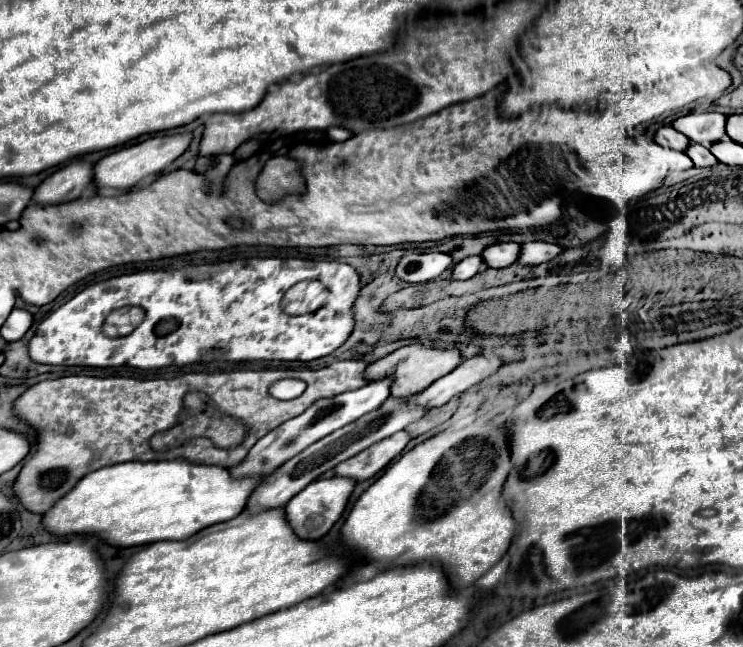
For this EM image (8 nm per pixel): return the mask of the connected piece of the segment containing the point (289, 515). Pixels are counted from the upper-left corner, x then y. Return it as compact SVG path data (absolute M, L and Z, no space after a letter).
M330 477L330 479L312 481L304 491L300 491L296 497L292 497L284 507L286 519L292 525L292 531L300 539L306 539L306 541L318 541L320 537L324 537L330 531L330 527L344 513L354 485L356 485L356 481L344 479L344 477Z

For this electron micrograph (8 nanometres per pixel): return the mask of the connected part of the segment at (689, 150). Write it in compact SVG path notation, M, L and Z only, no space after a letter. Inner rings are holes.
M690 143L690 145L686 147L686 151L684 151L684 153L692 159L694 167L712 167L712 165L716 165L716 163L718 163L718 161L716 161L716 157L714 157L706 147L696 145L696 143Z

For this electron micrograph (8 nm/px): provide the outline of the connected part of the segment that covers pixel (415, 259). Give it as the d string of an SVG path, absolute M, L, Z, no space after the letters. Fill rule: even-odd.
M408 253L396 265L396 277L406 283L426 283L452 265L446 253Z

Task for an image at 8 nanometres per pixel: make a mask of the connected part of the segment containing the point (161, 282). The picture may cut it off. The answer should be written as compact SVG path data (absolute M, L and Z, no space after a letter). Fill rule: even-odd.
M252 257L252 259L234 259L230 263L184 267L176 271L138 271L138 273L120 275L102 283L88 285L74 299L58 307L58 311L50 313L38 325L34 337L30 339L28 355L34 363L46 363L46 365L80 365L80 367L128 365L136 369L162 369L172 365L184 367L192 363L206 363L220 361L220 359L234 363L312 361L330 355L352 333L354 319L350 309L358 297L358 291L360 291L360 279L356 275L356 269L336 261ZM302 279L320 279L330 291L326 305L318 309L318 317L290 317L280 309L282 295Z

